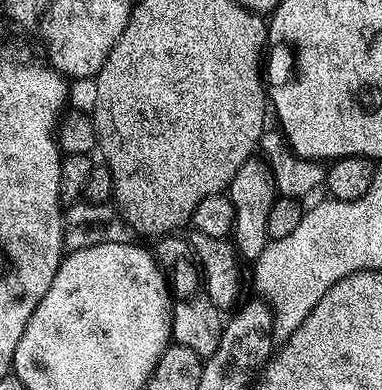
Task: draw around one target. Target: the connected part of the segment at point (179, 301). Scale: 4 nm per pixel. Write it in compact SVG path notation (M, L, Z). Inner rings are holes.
M176 234L166 235L156 240L157 247L155 246L155 258L167 272L167 282L173 298L171 339L178 347L186 347L199 356L208 357L215 353L215 349L219 349L223 315L210 301L209 294L203 290L199 264L193 254L190 240L177 238L181 237Z

